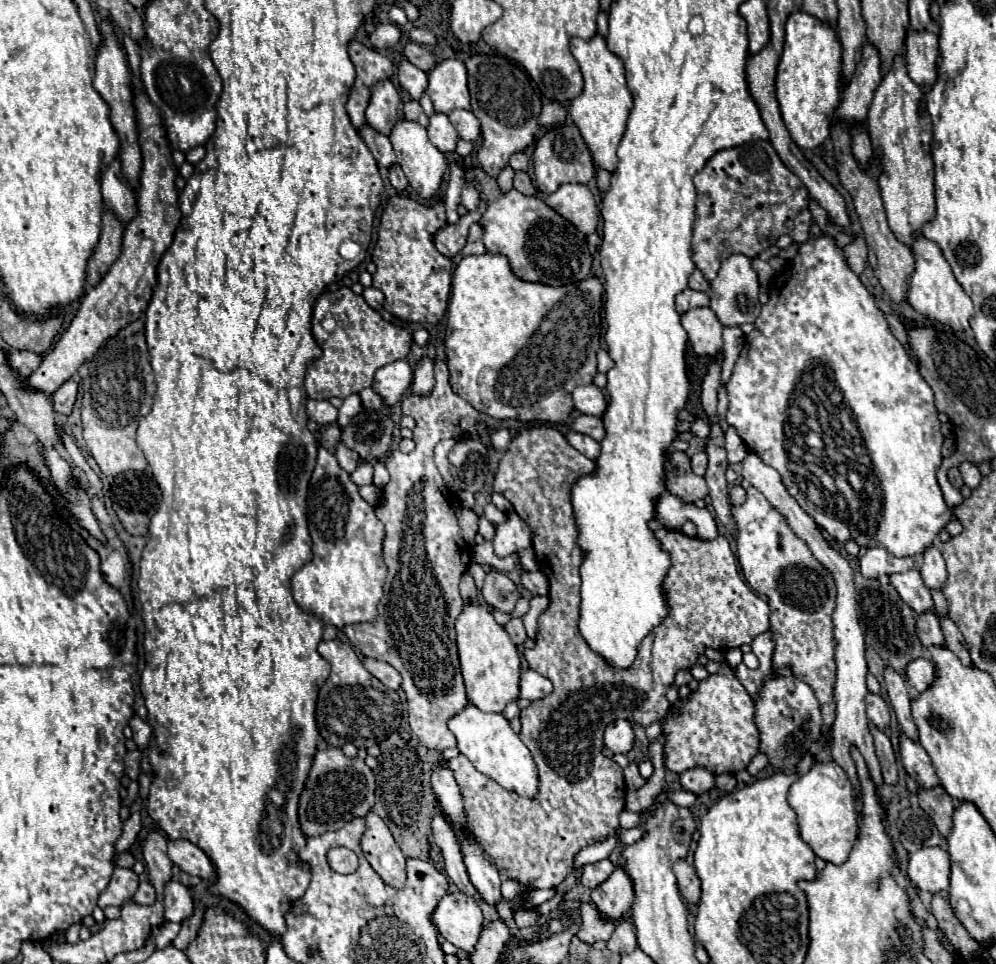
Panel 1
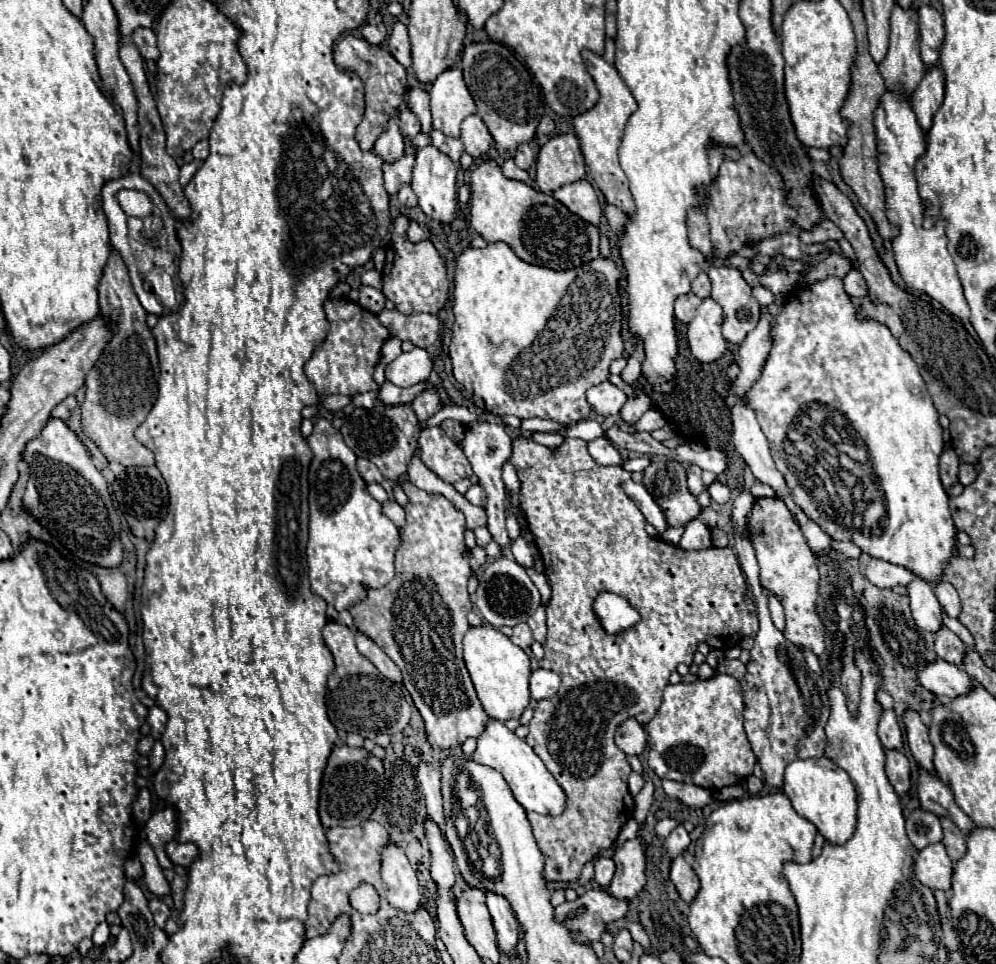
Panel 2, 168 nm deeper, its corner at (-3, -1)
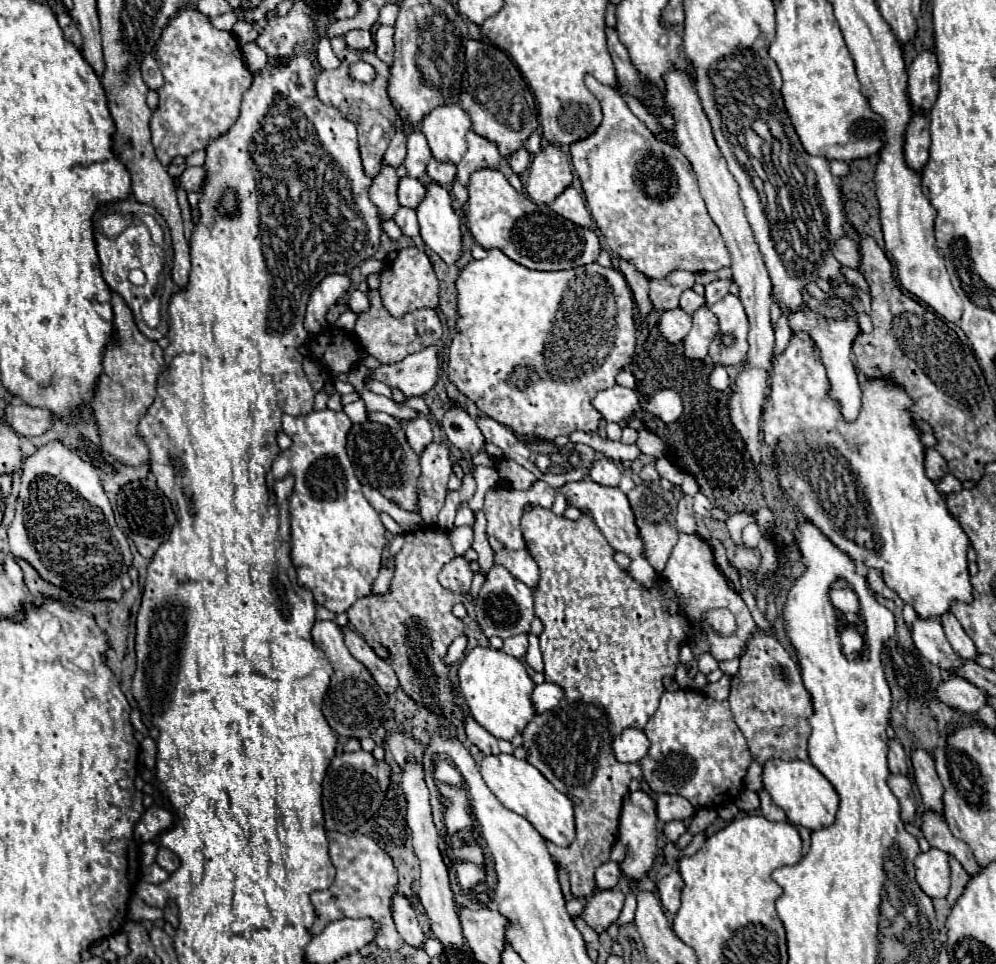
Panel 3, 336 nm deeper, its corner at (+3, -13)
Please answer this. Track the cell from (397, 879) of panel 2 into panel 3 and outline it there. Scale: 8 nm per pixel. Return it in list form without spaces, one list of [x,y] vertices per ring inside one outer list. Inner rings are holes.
[[[401,894],[393,896],[393,920],[395,920],[397,932],[401,934],[401,938],[409,946],[413,946],[413,948],[423,946],[423,932],[421,932],[421,928],[417,924],[415,910],[413,910],[411,902]]]

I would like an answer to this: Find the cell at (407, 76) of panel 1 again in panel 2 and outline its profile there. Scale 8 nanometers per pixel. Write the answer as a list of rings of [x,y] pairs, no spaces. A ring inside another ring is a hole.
[[[423,86],[409,88],[407,104],[417,114],[419,122],[423,126],[423,132],[431,132],[433,128],[431,128],[431,112],[429,112],[429,92]]]

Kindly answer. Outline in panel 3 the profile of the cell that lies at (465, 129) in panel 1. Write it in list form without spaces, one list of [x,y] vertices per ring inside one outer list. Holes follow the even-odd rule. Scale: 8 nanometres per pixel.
[[[469,132],[467,134],[467,142],[469,148],[465,152],[465,156],[461,158],[461,162],[457,164],[457,180],[467,186],[471,172],[475,172],[477,168],[495,168],[497,162],[503,158],[497,150],[497,144],[475,134]]]

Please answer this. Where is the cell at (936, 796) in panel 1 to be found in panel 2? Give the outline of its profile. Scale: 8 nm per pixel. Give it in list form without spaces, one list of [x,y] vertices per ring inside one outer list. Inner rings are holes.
[[[941,816],[943,826],[943,844],[953,862],[957,862],[965,854],[965,834],[955,826],[955,822],[947,816]]]

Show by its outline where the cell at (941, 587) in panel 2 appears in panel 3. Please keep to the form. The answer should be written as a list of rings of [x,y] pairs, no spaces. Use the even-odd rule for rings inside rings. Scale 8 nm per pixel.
[[[947,612],[947,614],[941,616],[941,624],[943,624],[943,630],[945,630],[947,640],[951,642],[953,650],[957,650],[957,654],[959,654],[963,660],[973,660],[973,662],[975,662],[977,656],[979,656],[979,652],[977,652],[973,640],[971,640],[971,638],[965,634],[965,630],[961,628],[959,620],[957,620],[951,612]]]

